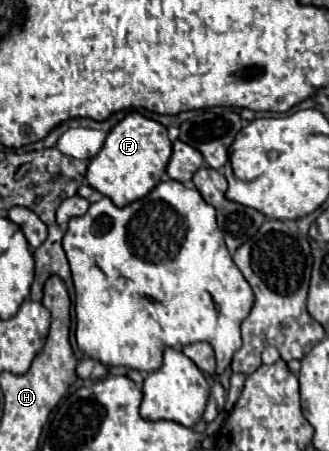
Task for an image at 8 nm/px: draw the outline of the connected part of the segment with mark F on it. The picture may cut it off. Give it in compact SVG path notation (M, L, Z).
M131 112L109 132L99 154L91 158L85 178L91 188L111 198L115 206L127 206L139 198L145 198L161 182L169 158L171 140L167 136L167 128L141 116L139 112Z

